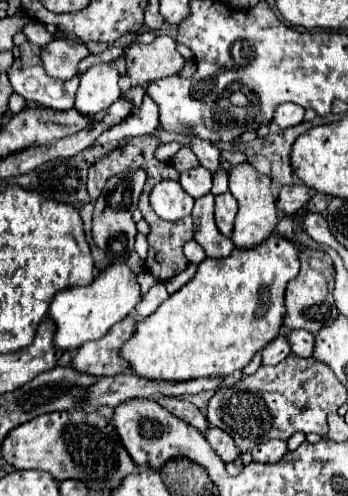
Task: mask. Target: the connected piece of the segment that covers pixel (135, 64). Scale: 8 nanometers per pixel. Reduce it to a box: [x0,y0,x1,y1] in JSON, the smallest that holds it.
[126,35,184,87]

